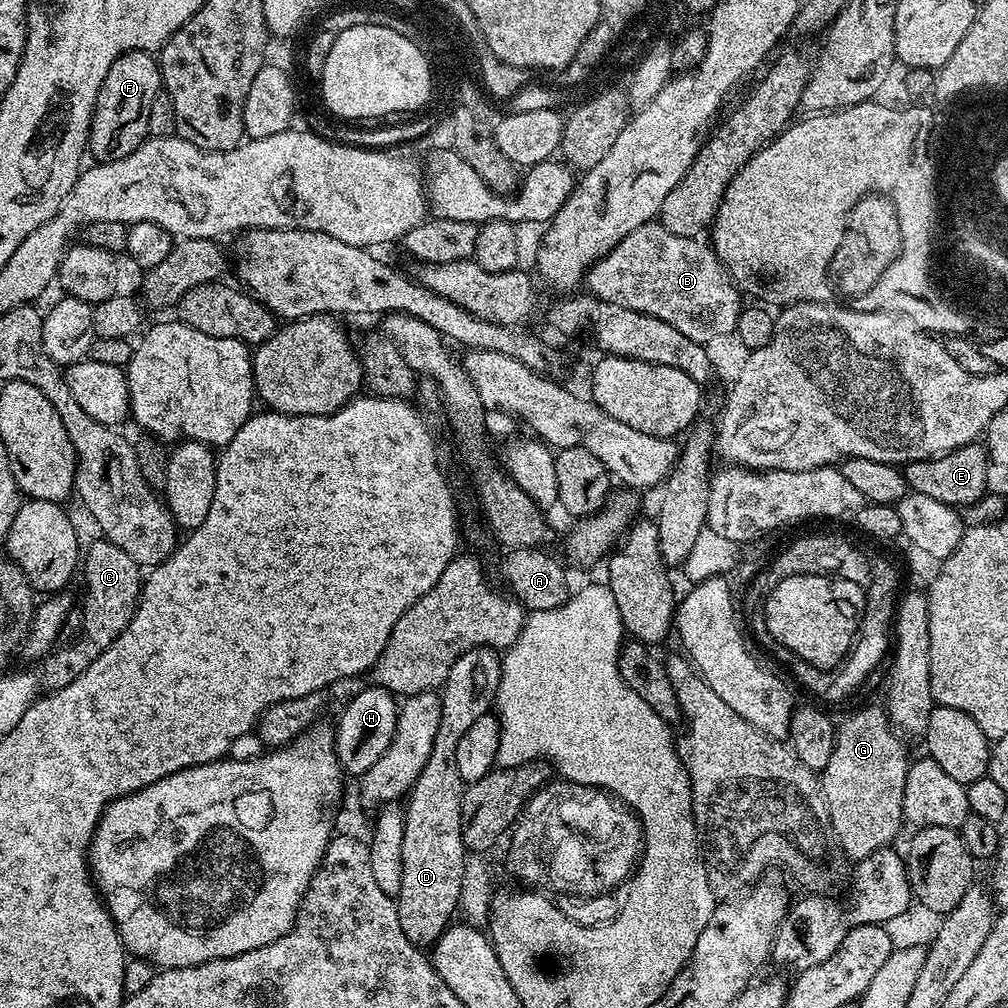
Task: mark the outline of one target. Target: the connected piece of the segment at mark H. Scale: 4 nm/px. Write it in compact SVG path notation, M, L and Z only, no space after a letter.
M375 686L362 689L357 697L345 705L338 716L340 721L335 721L334 731L340 767L349 777L363 777L364 773L370 770L370 766L378 762L378 758L388 755L388 747L394 738L397 715L397 697L388 690Z

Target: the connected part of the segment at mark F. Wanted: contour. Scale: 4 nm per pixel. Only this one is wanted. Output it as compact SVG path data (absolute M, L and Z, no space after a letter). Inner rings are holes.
M127 52L110 66L110 74L98 90L98 98L92 115L92 125L88 131L87 151L93 161L109 164L126 154L134 154L138 146L148 136L150 106L162 90L160 66L151 52Z

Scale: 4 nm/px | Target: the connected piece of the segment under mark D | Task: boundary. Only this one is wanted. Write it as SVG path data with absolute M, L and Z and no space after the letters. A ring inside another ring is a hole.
M472 648L451 666L439 693L440 721L430 758L406 797L402 886L394 899L402 934L421 950L431 949L444 929L453 923L452 915L456 916L459 909L466 861L462 842L462 798L466 785L462 774L458 774L458 742L462 742L462 734L466 734L478 718L489 715L495 705L502 678L501 659L501 653L495 648Z

